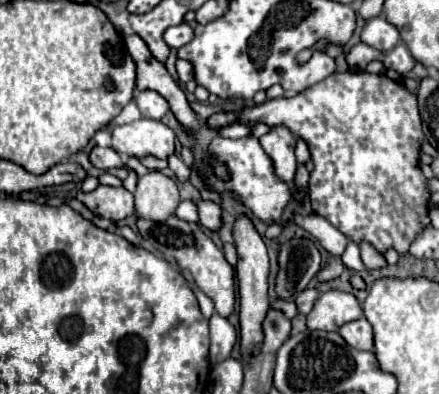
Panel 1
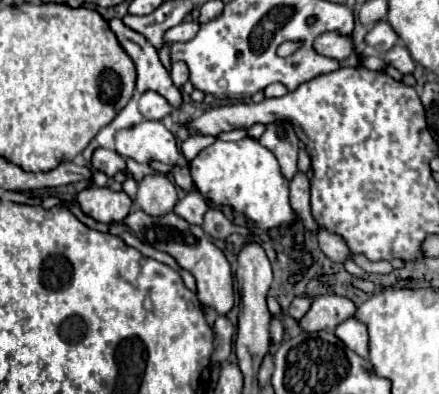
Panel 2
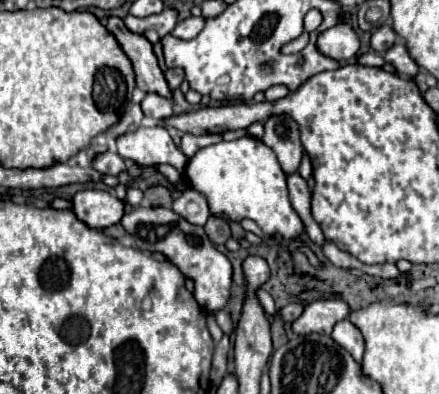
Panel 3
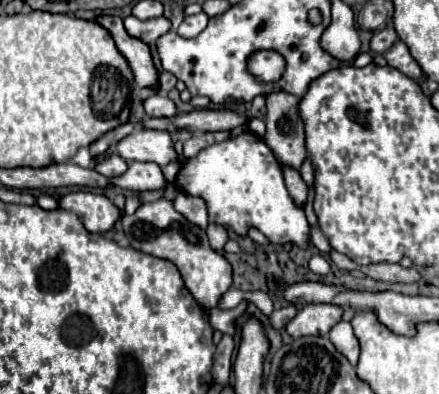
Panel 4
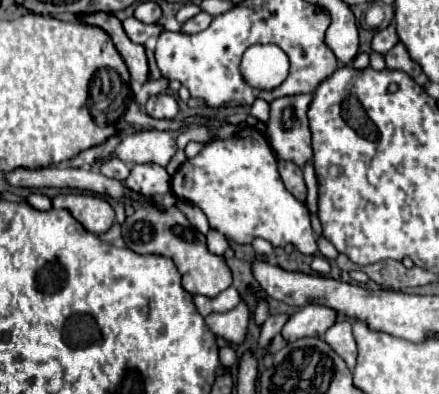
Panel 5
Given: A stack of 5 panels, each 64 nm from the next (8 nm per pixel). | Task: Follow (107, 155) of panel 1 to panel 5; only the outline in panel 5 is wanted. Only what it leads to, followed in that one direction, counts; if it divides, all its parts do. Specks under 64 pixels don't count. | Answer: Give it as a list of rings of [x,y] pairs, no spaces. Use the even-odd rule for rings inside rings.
[[[112,156],[108,158],[106,162],[100,164],[100,172],[108,178],[116,178],[116,180],[124,180],[128,174],[130,174],[130,168],[118,158],[118,156]]]

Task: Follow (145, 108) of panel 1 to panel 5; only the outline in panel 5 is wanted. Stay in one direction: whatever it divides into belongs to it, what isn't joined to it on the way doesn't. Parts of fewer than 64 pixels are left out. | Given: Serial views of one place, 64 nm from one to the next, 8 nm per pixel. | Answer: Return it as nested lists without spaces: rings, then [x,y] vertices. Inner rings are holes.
[[[158,94],[158,96],[150,96],[148,98],[146,112],[152,118],[176,118],[178,104],[170,94]]]

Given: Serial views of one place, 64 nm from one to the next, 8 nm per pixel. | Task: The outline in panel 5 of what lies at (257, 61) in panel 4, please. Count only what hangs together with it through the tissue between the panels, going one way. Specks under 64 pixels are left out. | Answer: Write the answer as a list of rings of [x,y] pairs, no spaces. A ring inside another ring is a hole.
[[[256,44],[244,52],[242,76],[260,90],[272,90],[280,86],[289,72],[289,59],[274,44]]]

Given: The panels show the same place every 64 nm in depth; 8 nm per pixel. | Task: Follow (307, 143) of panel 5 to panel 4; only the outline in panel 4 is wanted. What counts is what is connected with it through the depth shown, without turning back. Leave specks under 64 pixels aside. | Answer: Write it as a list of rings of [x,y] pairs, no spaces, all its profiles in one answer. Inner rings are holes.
[[[272,92],[266,96],[266,136],[264,142],[272,148],[278,162],[282,166],[300,168],[306,158],[306,144],[304,144],[304,124],[298,116],[298,96],[288,92]]]

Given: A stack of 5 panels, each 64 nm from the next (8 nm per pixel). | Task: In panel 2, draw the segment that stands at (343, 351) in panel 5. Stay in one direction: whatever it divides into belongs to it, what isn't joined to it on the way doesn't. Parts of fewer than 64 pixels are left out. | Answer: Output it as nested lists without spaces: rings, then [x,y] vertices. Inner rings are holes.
[[[350,318],[342,322],[334,332],[348,348],[352,348],[360,356],[368,356],[368,328],[364,328],[362,320]]]

